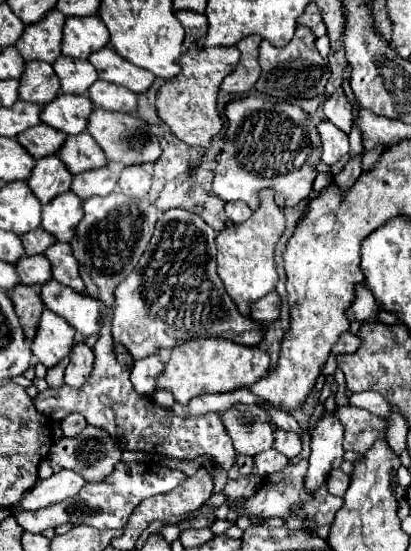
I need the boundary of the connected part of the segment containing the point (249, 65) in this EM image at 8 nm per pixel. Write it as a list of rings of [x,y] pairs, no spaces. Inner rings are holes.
[[[245,36],[235,46],[241,52],[237,68],[223,80],[221,90],[227,94],[243,94],[253,88],[253,84],[259,78],[261,68],[257,66],[257,46],[261,38],[259,36]]]

